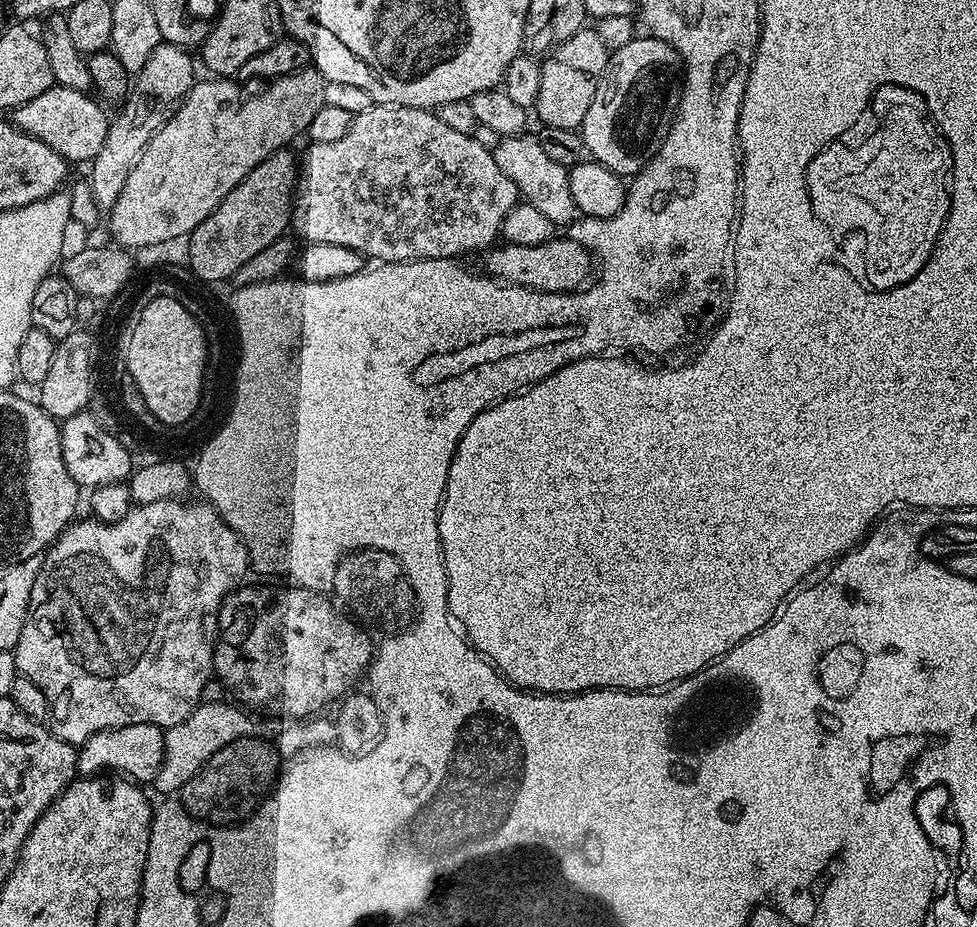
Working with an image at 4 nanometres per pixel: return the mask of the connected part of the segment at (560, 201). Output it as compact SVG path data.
M527 134L505 135L494 149L494 155L502 174L514 182L517 193L527 203L538 206L546 218L550 218L553 226L567 226L577 219L578 213L574 206L574 198L570 194L570 178L568 169L558 162L553 162L542 151L539 139L535 135Z

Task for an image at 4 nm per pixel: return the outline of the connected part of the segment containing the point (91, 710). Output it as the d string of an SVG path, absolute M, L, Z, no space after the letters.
M173 498L149 504L136 504L129 508L126 518L113 524L95 518L77 519L69 524L43 553L38 578L34 578L34 590L30 590L26 622L22 626L22 634L16 643L14 655L17 673L30 678L30 682L34 682L34 686L38 686L42 694L46 694L51 716L51 731L67 744L79 746L86 742L86 738L107 728L135 724L153 724L165 730L173 728L178 722L185 720L197 704L201 703L203 696L200 695L203 694L208 679L213 679L212 654L216 647L220 606L230 593L245 583L244 575L250 572L250 561L239 534L211 504L183 504L184 502L183 499Z

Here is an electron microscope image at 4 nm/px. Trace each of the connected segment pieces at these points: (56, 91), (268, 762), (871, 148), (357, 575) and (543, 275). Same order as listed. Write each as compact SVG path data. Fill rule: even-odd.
M53 86L38 94L38 98L30 98L30 102L22 102L22 106L11 109L10 119L26 134L46 142L46 146L50 146L50 150L54 150L64 160L90 162L98 150L102 150L102 142L106 142L110 119L109 113L100 109L101 101L91 100L90 97L88 92Z
M258 736L238 738L230 742L230 746L222 746L218 754L211 756L200 767L198 774L180 788L178 800L188 815L205 825L235 826L247 820L260 807L281 771L282 757L271 739Z
M884 84L872 95L870 112L813 158L806 179L812 211L828 228L824 264L840 264L868 291L885 292L914 278L940 237L950 203L952 151L929 116L926 102L914 90Z
M356 548L345 554L334 570L332 592L335 599L357 621L365 620L360 622L373 624L374 627L381 628L381 633L384 634L405 631L414 619L413 613L417 611L416 595L410 586L408 575L390 553L377 548Z
M553 238L538 246L497 243L483 253L483 271L509 286L533 288L536 292L575 292L589 283L594 272L594 257L581 241L563 239Z

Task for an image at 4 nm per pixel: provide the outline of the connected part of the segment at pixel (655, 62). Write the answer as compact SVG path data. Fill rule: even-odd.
M651 34L637 35L636 39L626 42L626 46L622 46L616 52L611 53L608 68L601 76L599 84L596 85L596 93L590 102L590 110L586 110L586 118L584 123L580 125L578 131L584 138L584 147L587 155L593 160L597 160L602 166L606 166L610 170L614 170L619 176L631 178L640 172L645 164L649 163L651 157L659 153L662 142L666 138L666 134L672 125L672 118L676 114L676 107L680 105L680 89L682 87L682 65L680 62L680 55L672 49L666 42L656 39Z

